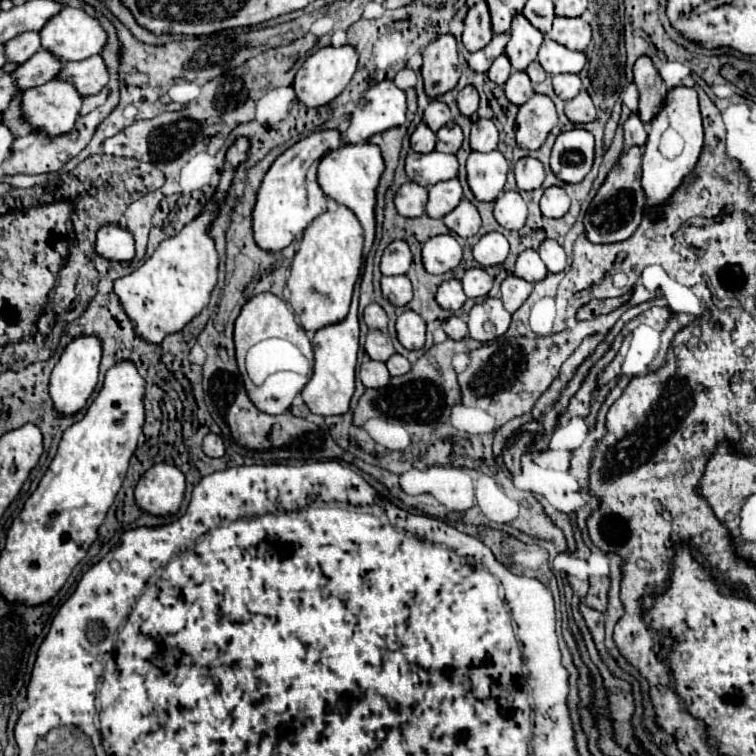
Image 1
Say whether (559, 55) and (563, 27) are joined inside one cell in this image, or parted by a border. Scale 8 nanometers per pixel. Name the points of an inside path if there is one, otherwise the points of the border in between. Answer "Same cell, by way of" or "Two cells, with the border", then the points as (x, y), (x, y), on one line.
Two cells, with the border (545, 37), (551, 38), (552, 40), (554, 40), (554, 42), (558, 42), (558, 44), (561, 44), (562, 46), (568, 48), (568, 50), (585, 52)

